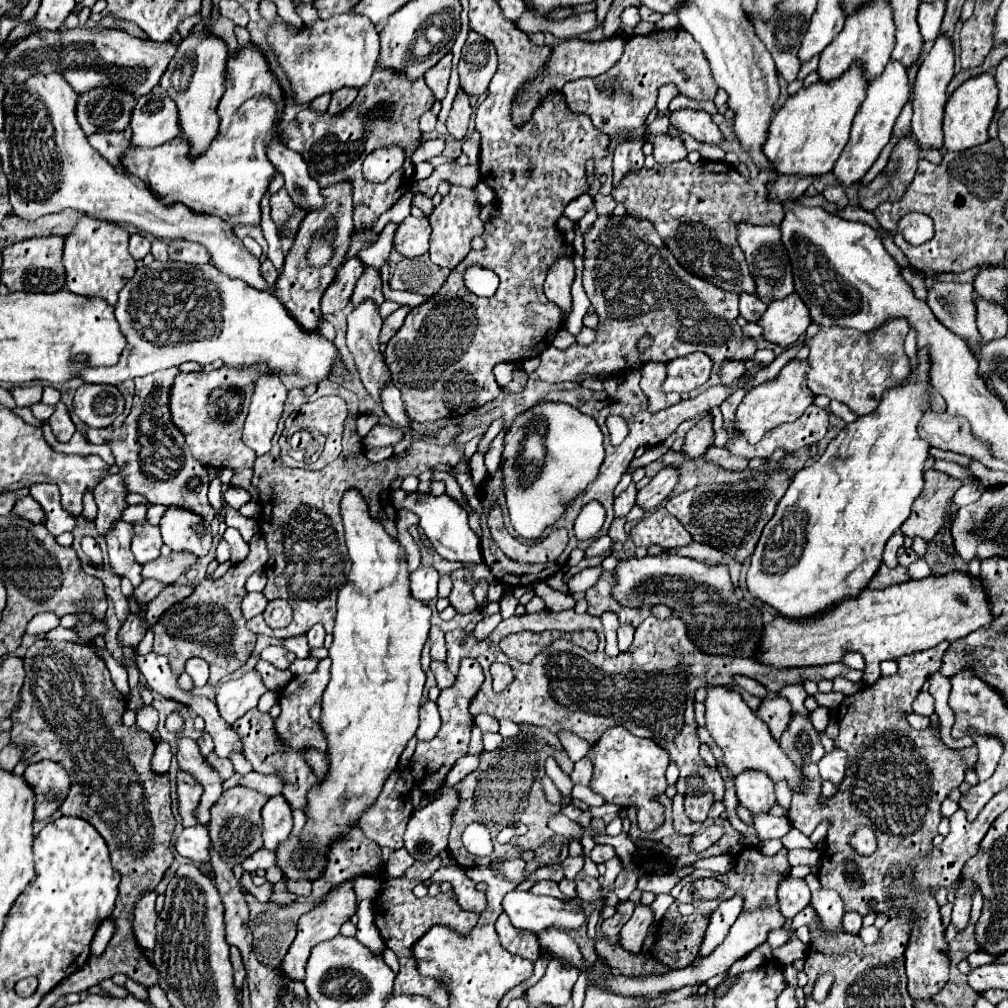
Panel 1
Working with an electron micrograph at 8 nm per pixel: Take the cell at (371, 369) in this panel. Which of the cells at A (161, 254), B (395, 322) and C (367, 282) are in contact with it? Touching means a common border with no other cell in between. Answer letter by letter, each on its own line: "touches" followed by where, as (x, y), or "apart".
A: apart
B: touches (379, 332)
C: touches (366, 299)

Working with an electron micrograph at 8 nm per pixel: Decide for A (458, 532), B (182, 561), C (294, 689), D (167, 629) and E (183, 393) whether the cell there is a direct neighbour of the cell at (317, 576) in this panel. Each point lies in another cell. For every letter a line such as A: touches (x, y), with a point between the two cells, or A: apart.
A: touches (392, 502)
B: apart
C: apart
D: touches (267, 547)
E: touches (252, 477)

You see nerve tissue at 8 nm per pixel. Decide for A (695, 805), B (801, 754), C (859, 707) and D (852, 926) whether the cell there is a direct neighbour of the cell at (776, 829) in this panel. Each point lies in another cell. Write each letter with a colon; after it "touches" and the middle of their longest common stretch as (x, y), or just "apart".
A: apart
B: apart
C: touches (788, 820)
D: apart

